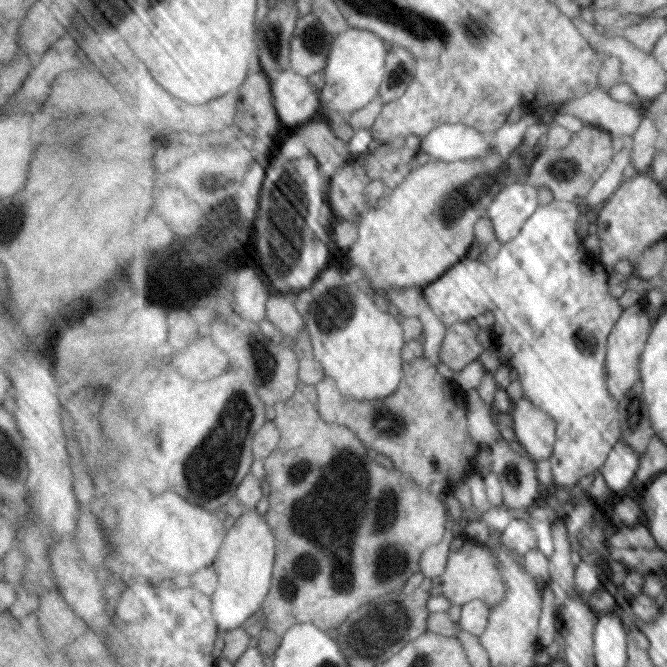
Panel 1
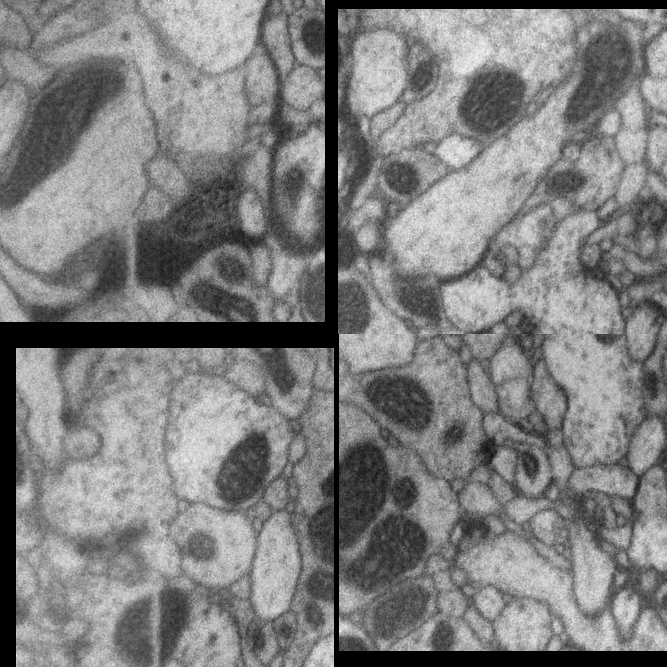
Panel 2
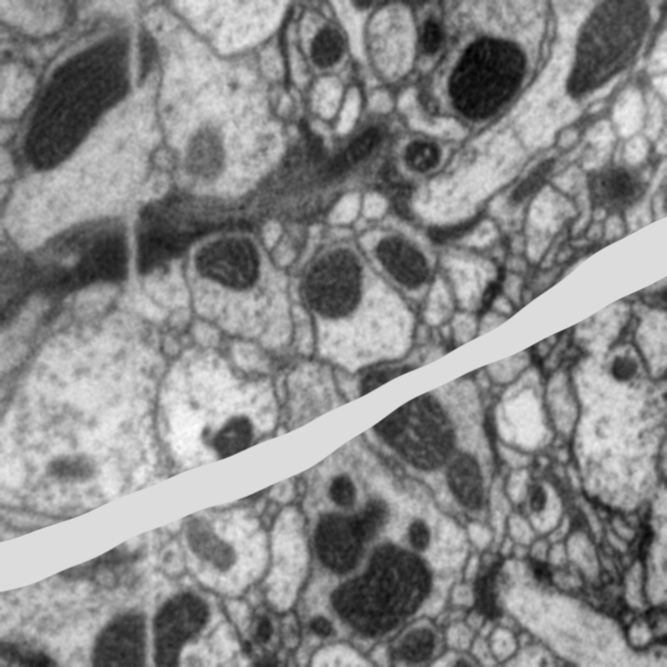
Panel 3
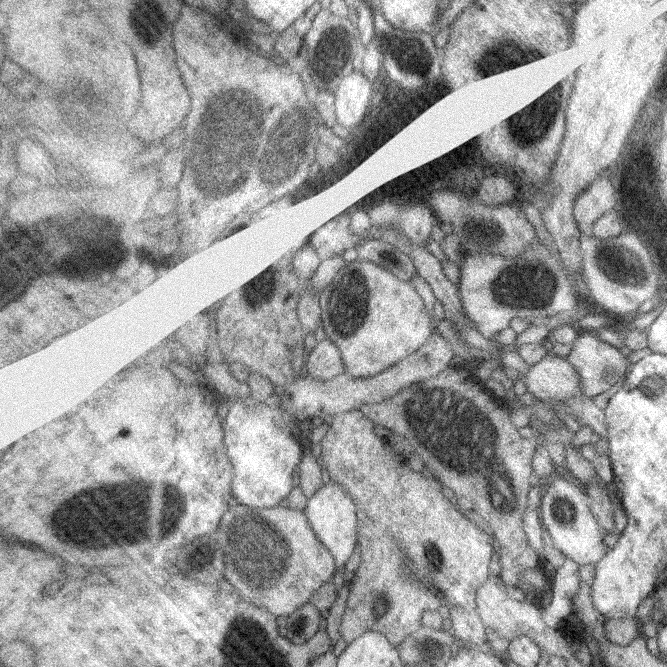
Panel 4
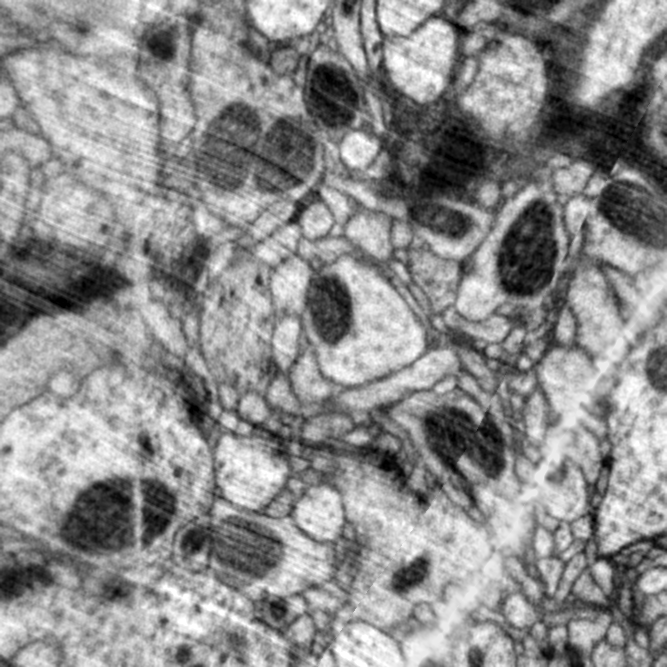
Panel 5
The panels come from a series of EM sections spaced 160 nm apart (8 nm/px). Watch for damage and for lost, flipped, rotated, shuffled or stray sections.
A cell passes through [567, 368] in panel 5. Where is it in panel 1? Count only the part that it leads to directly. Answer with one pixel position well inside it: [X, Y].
[461, 348]

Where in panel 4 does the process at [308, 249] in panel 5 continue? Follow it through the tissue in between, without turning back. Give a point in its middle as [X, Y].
[376, 250]

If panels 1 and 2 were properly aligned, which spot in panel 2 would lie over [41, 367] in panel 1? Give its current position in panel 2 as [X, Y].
[57, 381]

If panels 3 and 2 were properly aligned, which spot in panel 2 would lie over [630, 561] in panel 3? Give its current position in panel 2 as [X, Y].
[628, 528]

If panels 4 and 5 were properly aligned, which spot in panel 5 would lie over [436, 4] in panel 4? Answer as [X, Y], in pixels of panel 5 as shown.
[429, 65]

